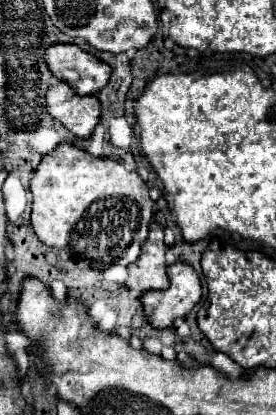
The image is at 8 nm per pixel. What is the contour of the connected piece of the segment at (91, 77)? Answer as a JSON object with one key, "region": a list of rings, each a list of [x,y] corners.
{"region":[[[53,44],[45,52],[45,62],[53,76],[71,84],[77,94],[99,92],[111,78],[111,66],[75,44]]]}

